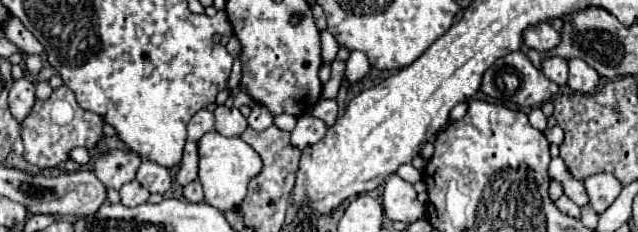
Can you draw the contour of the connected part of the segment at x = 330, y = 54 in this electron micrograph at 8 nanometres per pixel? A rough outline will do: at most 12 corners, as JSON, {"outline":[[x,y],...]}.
{"outline":[[322,31],[322,61],[334,61],[340,45]]}

